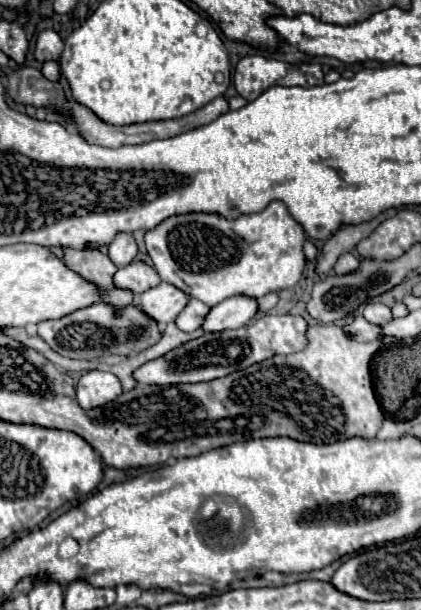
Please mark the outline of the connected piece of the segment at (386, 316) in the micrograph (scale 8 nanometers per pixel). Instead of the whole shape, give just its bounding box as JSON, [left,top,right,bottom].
[363,303,393,327]

